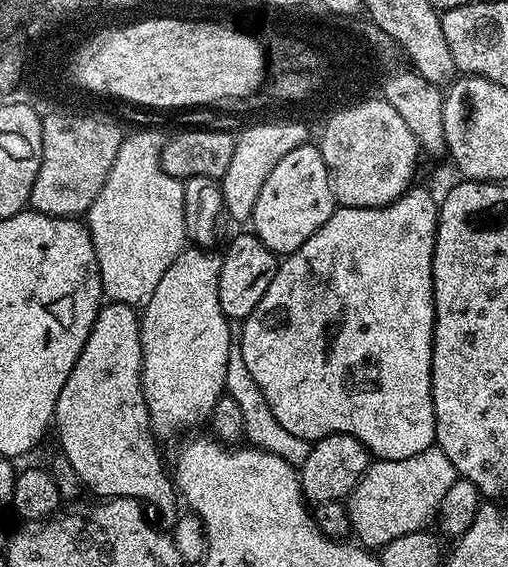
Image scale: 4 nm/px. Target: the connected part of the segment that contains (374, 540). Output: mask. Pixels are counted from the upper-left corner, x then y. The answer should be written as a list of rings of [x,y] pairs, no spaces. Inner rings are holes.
[[[435,445],[417,453],[417,457],[372,462],[346,500],[354,538],[364,548],[379,549],[405,533],[424,530],[430,524],[427,522],[436,518],[441,501],[456,477],[453,461]]]

